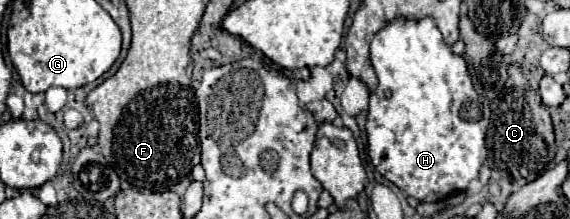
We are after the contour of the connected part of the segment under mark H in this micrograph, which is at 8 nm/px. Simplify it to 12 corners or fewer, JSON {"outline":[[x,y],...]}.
{"outline":[[433,17],[371,41],[367,149],[407,195],[461,193],[487,97]]}

